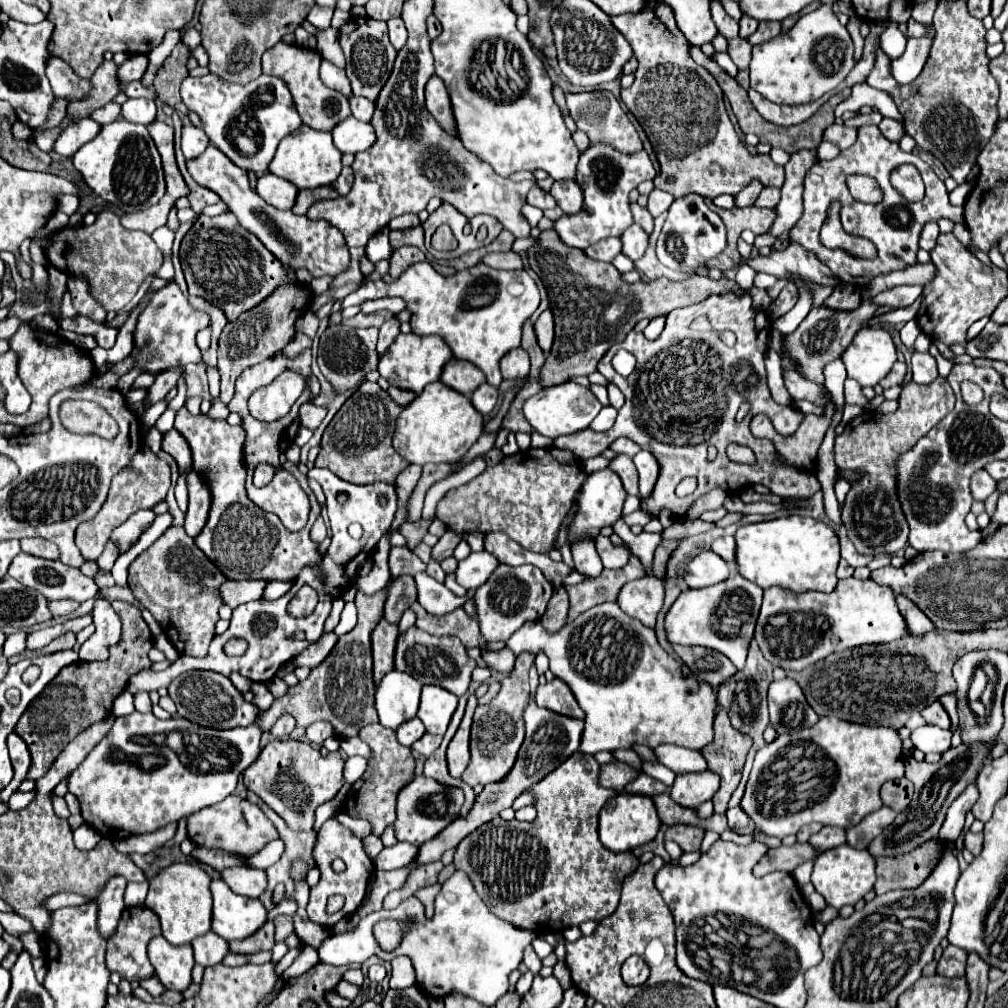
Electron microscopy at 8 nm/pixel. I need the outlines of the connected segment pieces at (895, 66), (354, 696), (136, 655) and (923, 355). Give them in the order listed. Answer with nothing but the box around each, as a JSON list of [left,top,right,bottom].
[[891,36,932,84],[260,590,386,740],[14,600,152,780],[910,352,938,384]]

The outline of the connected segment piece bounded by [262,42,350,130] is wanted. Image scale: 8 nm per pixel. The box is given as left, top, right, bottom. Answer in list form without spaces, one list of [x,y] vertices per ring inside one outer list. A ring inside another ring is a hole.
[[[284,42],[272,46],[262,56],[264,74],[278,76],[288,84],[302,122],[314,130],[332,130],[338,122],[342,122],[344,118],[350,116],[350,104],[348,104],[346,96],[342,96],[340,92],[334,92],[322,84],[322,80],[318,76],[318,68],[320,68],[318,52],[306,50],[300,46],[288,46]]]

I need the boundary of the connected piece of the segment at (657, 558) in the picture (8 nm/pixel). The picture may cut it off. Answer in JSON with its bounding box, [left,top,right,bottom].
[654,540,676,578]

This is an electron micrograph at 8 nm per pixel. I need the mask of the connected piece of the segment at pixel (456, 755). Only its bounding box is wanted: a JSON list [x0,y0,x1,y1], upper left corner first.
[446,696,478,778]

